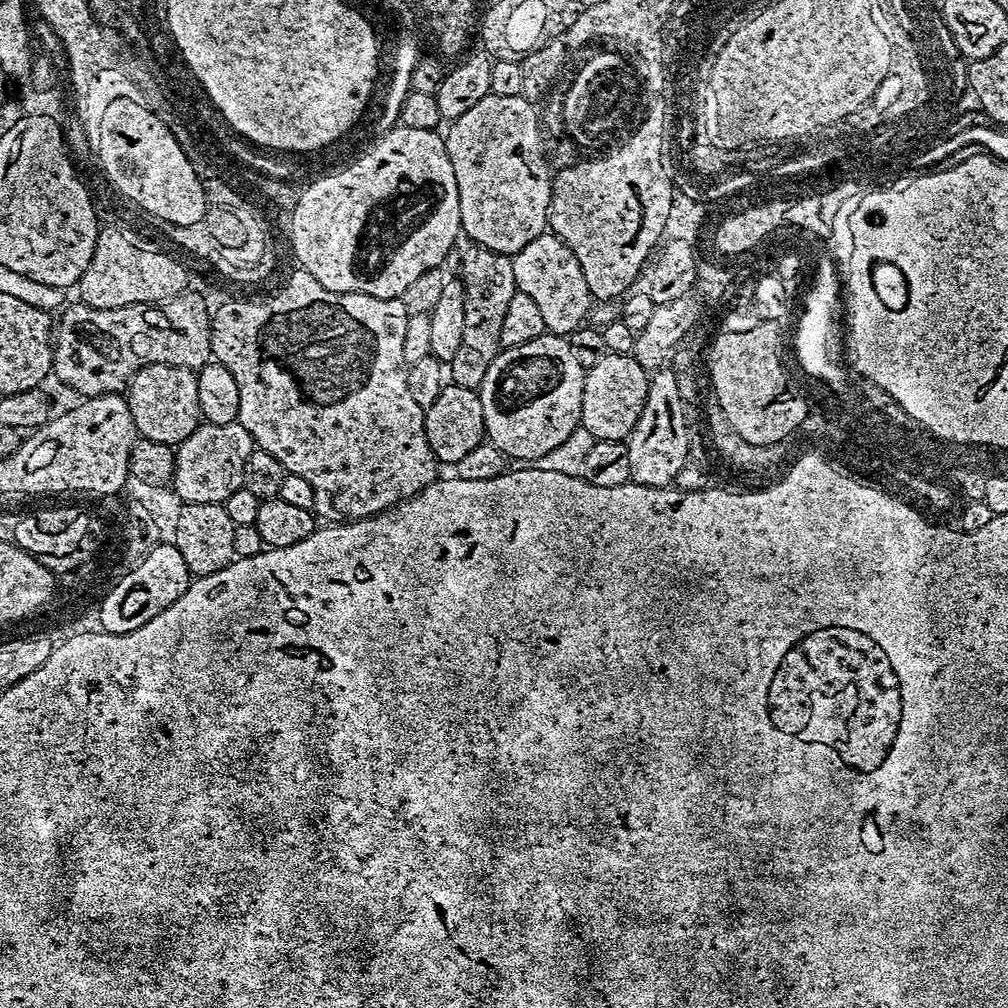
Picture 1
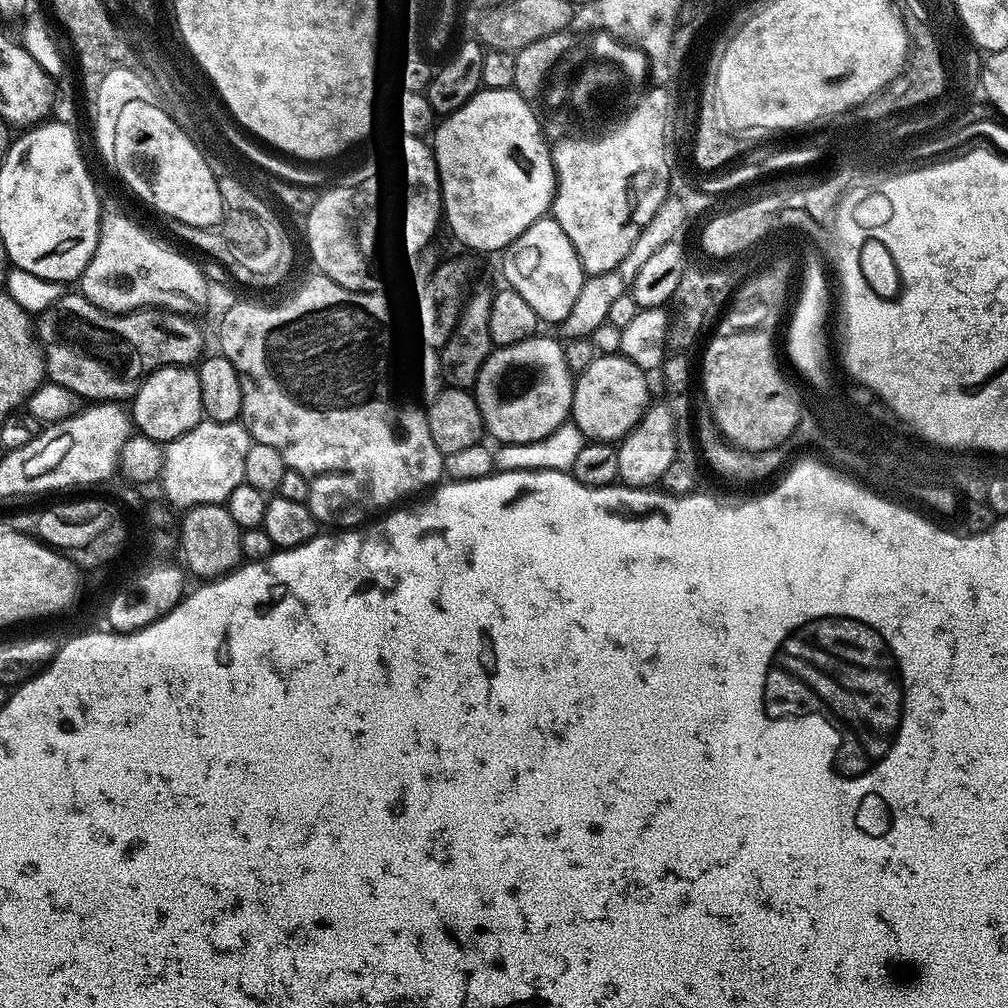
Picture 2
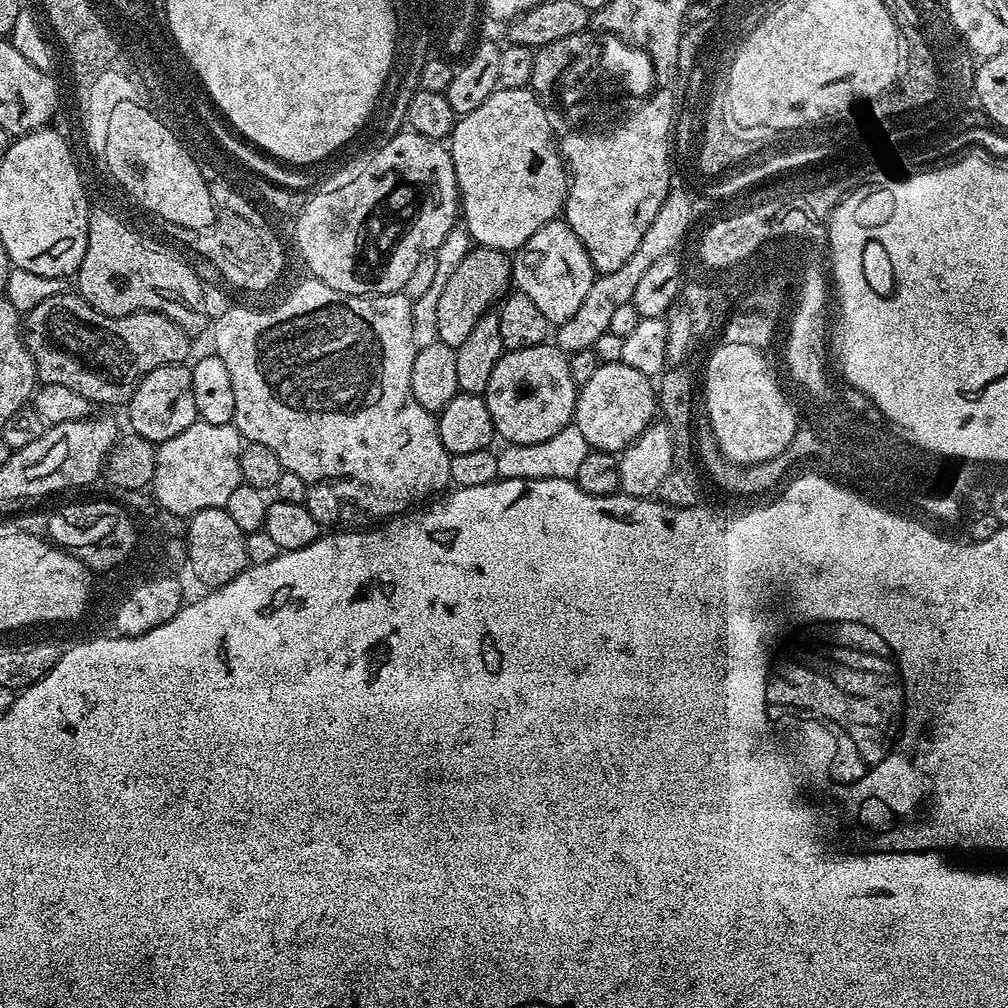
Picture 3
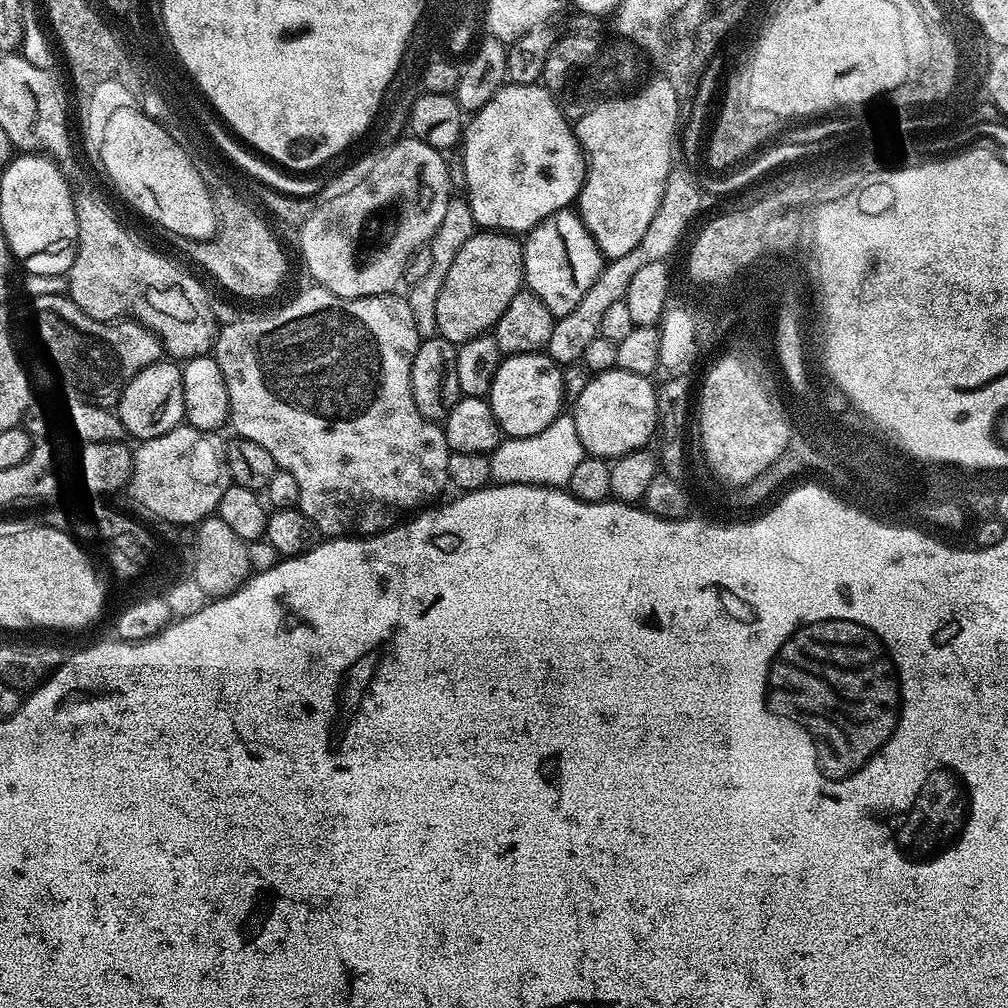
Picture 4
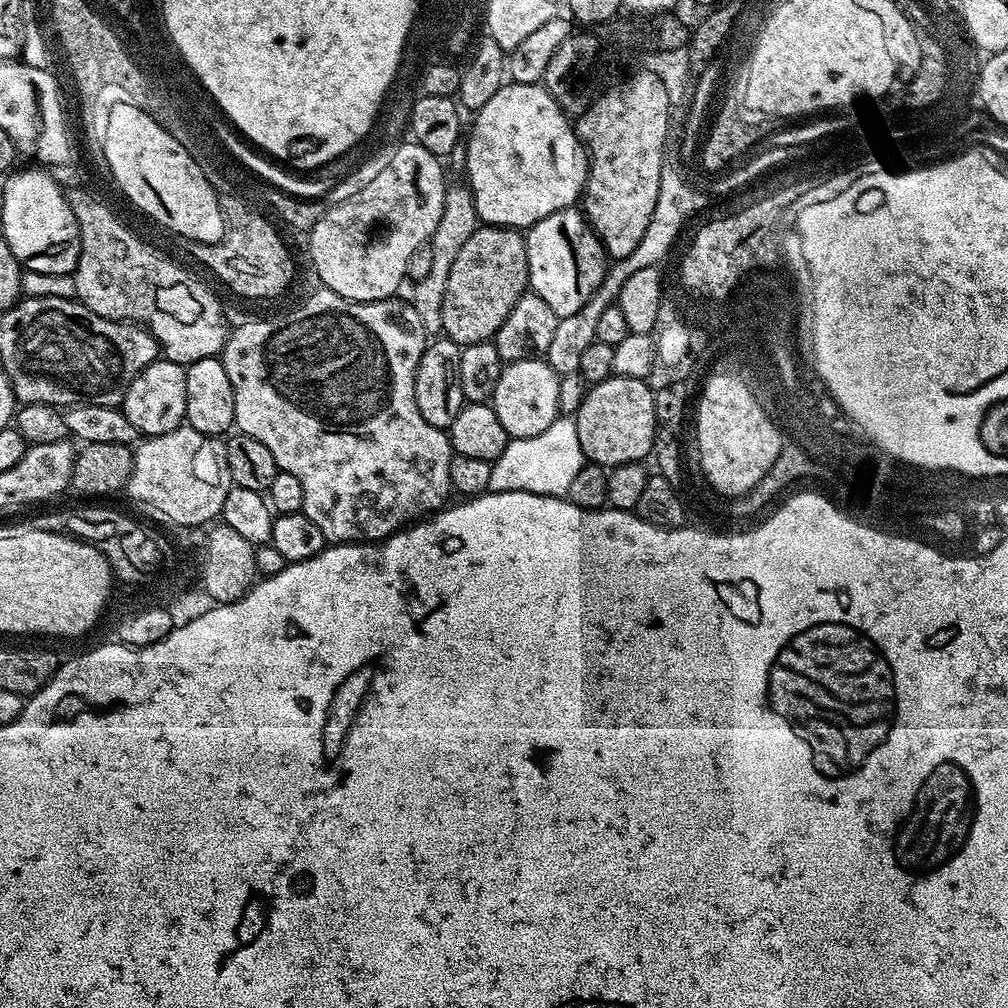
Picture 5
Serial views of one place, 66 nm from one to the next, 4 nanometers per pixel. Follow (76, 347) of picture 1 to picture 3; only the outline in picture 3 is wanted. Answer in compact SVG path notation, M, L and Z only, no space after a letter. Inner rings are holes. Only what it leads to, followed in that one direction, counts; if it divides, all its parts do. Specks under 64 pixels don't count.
M40 304L34 310L30 310L22 320L22 335L24 345L36 361L36 370L39 379L45 384L57 384L58 386L70 386L74 394L82 394L82 398L91 400L93 405L120 404L127 405L132 398L132 390L140 383L143 374L136 372L136 376L116 376L116 372L109 369L108 364L100 360L88 360L84 352L76 352L76 348L63 346L54 342L47 331L36 332L36 320L47 321L50 309L47 304Z

